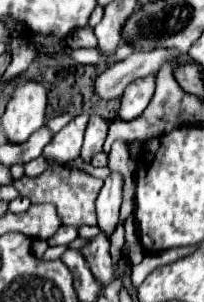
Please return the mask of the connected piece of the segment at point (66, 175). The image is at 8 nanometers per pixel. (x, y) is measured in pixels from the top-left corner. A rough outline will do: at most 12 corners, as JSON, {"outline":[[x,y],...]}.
{"outline":[[55,165],[17,191],[53,203],[63,225],[97,225],[101,179]]}

